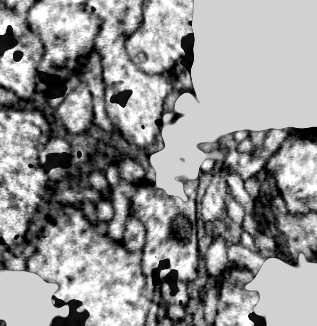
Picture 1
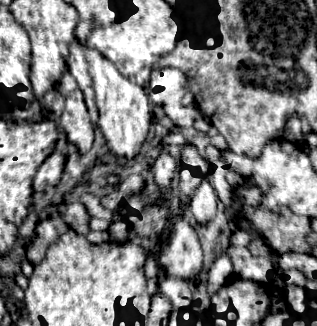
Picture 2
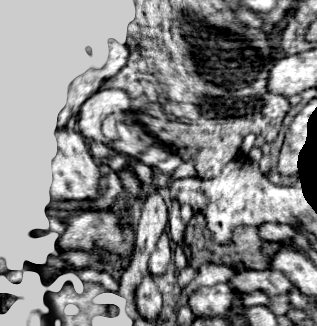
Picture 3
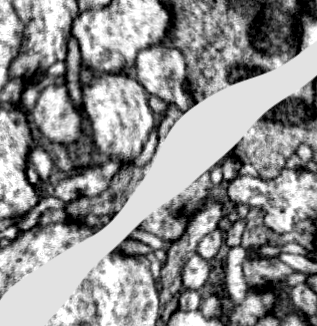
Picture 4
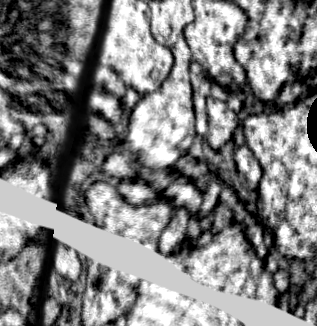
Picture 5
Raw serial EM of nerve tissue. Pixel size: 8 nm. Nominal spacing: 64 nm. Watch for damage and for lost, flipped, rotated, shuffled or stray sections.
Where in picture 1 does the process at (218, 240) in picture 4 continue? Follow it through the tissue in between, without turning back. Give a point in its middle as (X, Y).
(214, 204)

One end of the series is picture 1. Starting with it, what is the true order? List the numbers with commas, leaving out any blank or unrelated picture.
1, 5, 2, 3, 4

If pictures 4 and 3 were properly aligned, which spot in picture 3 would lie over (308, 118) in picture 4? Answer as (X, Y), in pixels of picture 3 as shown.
(256, 111)

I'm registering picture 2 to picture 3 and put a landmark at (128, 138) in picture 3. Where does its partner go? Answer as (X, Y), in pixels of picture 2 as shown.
(183, 115)

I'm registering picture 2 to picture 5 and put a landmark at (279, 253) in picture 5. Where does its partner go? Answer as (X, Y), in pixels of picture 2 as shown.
(18, 255)

